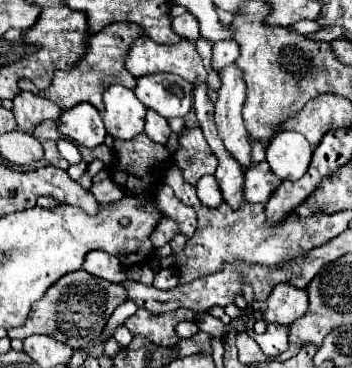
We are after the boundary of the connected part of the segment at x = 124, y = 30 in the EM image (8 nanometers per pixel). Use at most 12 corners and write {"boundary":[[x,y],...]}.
{"boundary":[[118,22],[92,34],[84,56],[38,92],[64,112],[80,102],[102,110],[112,84],[136,86],[124,68],[144,32]]}

